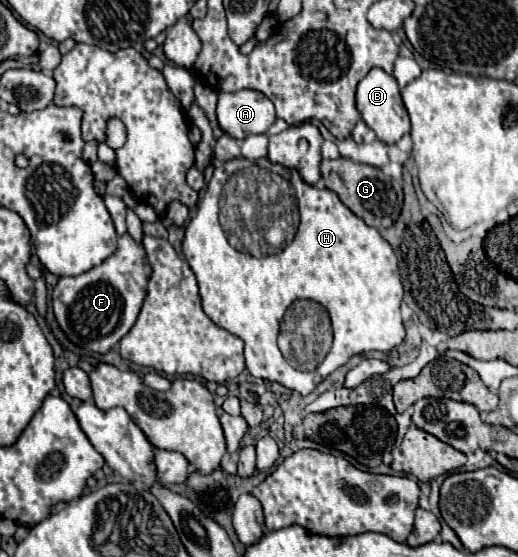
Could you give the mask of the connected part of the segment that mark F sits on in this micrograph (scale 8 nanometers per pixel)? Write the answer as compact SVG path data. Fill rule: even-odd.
M129 233L119 237L117 251L101 265L75 277L61 277L53 289L53 311L65 335L91 353L107 353L137 321L139 309L147 295L151 265L145 247Z

